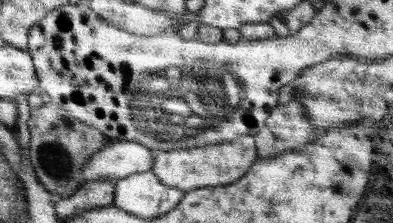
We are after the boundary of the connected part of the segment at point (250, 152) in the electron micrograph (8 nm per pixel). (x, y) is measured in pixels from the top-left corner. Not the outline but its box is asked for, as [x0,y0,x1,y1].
[150,135,257,192]

